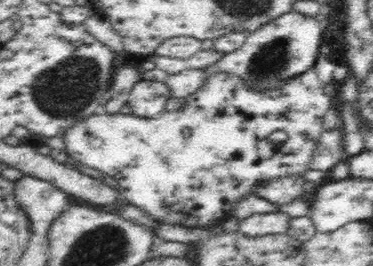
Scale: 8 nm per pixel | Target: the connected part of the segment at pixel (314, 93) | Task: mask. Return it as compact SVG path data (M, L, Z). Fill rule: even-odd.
M324 68L311 69L287 81L283 89L267 93L245 89L243 81L237 77L217 73L208 79L197 93L181 99L179 103L185 105L179 111L161 113L157 119L100 112L77 121L62 133L65 142L63 156L104 179L117 179L117 183L111 182L119 197L145 210L155 220L186 228L211 228L207 225L215 225L225 219L225 213L231 213L245 195L253 195L263 181L285 176L303 177L316 149L315 141L324 131L321 119L335 106L331 97L327 97L327 93L335 93L335 87L327 91L330 82ZM291 127L315 127L315 139L307 141L303 151L297 155L281 151L271 155L271 159L261 159L257 155L255 143L265 139L265 133ZM163 207L169 209L171 215L165 215ZM177 211L185 215L175 215Z

